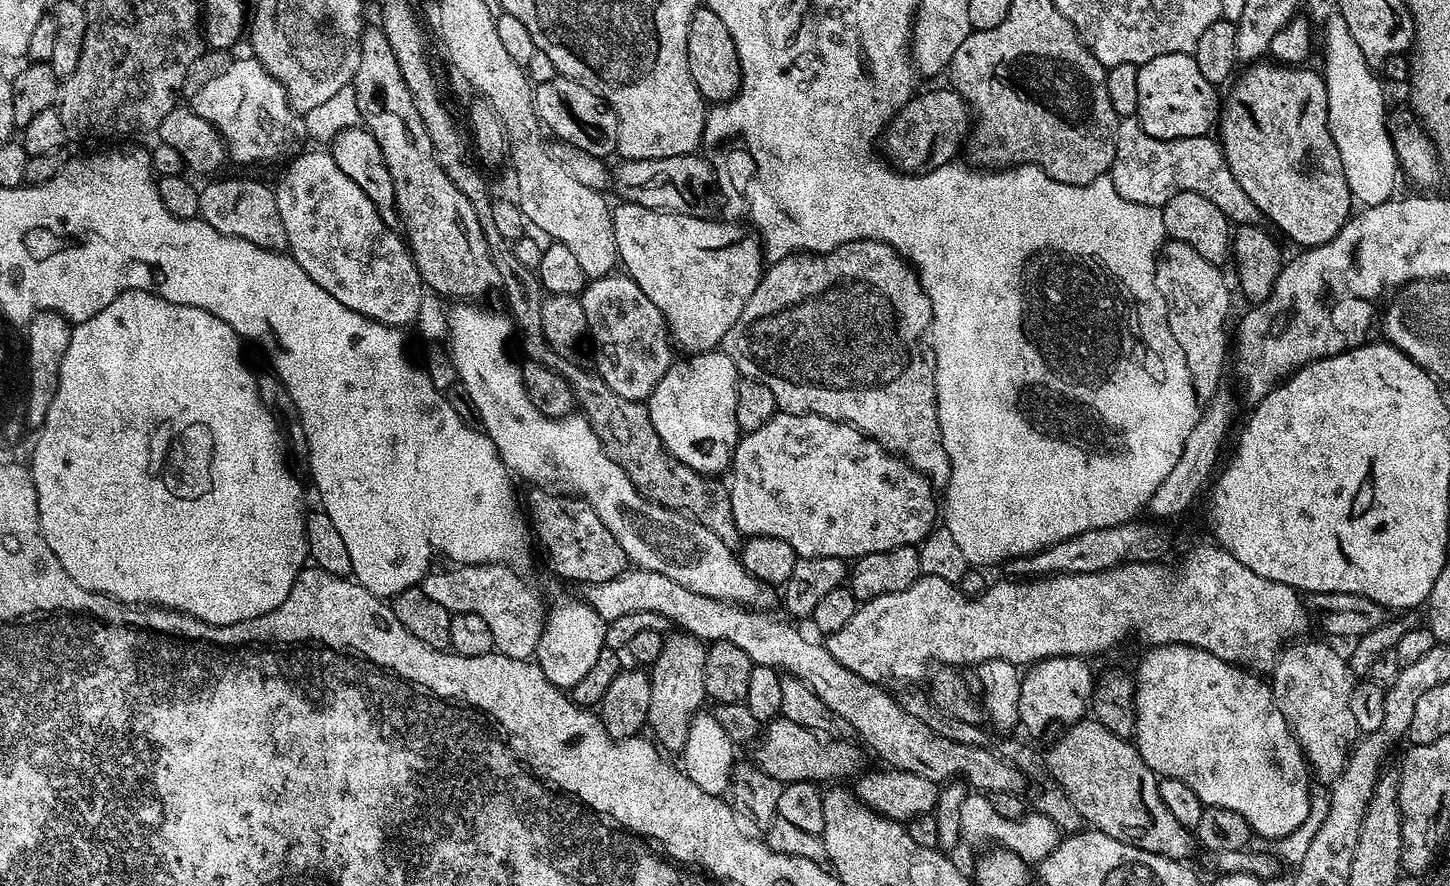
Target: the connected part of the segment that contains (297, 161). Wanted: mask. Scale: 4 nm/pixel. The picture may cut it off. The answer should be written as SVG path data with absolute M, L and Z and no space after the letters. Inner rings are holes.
M316 151L320 152L304 152L301 156L294 157L289 162L284 177L277 184L274 184L278 214L282 214L282 226L286 230L286 238L288 239L287 251L298 262L298 266L302 266L302 270L306 270L306 274L310 274L310 278L314 278L314 282L318 282L318 286L322 286L322 290L326 290L326 294L334 294L334 298L338 298L338 302L342 302L342 306L350 306L350 310L394 328L403 329L404 324L415 325L416 316L420 312L420 307L426 295L426 285L418 274L416 264L412 261L412 254L408 251L407 243L402 239L399 231L393 230L380 217L380 211L374 206L374 202L370 202L370 198L366 198L362 186L358 186L358 182L346 178L346 174L342 174L342 170L338 170L338 162L334 162L331 151Z

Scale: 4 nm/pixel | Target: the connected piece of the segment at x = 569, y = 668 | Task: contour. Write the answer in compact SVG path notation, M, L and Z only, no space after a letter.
M583 599L560 600L547 609L544 617L542 638L536 647L535 663L540 665L542 674L556 688L572 689L590 666L598 662L598 654L604 649L604 629L606 621Z

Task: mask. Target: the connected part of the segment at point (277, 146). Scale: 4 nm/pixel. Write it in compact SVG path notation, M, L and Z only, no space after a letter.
M255 58L236 60L228 64L217 76L212 76L196 92L196 97L190 101L192 111L196 112L210 126L218 130L218 134L228 145L228 155L240 164L260 164L263 160L276 160L287 148L296 144L296 135L304 132L303 119L292 109L288 101L288 92L279 82L272 79L272 75L261 66Z

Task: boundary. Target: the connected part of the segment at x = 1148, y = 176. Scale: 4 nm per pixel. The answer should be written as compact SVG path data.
M1121 119L1110 169L1110 186L1129 202L1153 206L1163 206L1179 192L1202 194L1202 198L1210 198L1233 225L1259 225L1262 220L1258 206L1250 202L1246 190L1242 190L1234 174L1230 174L1224 151L1211 135L1159 140L1150 138L1150 134L1142 130L1139 120Z

